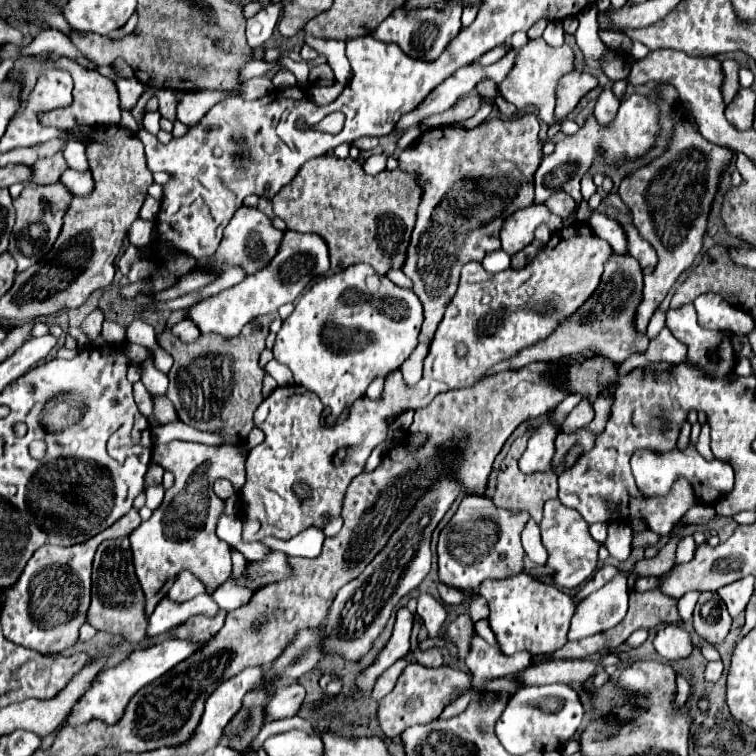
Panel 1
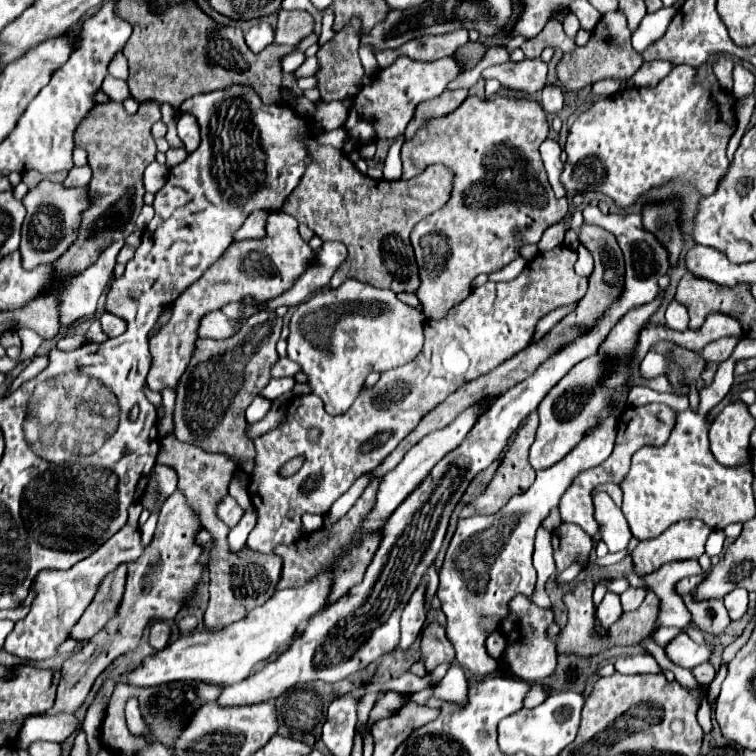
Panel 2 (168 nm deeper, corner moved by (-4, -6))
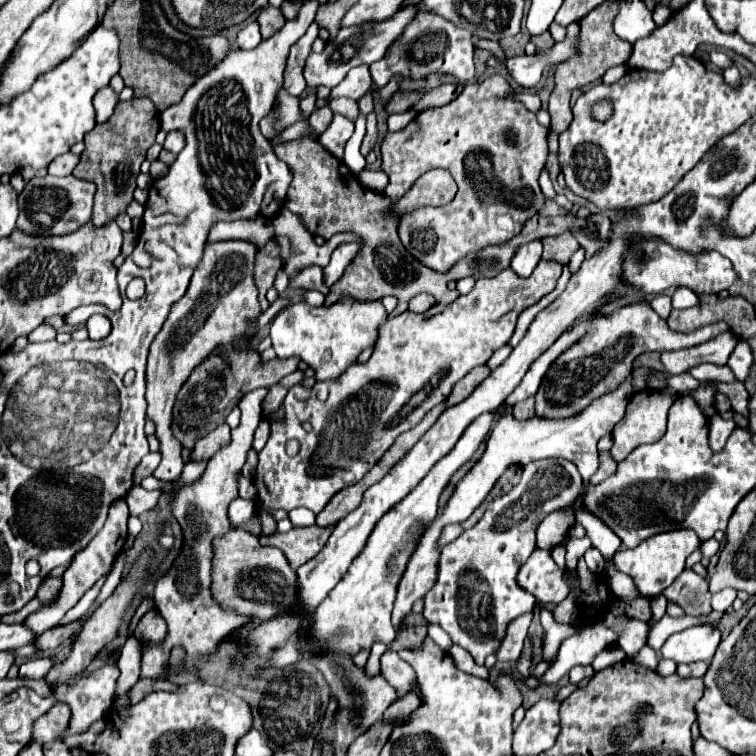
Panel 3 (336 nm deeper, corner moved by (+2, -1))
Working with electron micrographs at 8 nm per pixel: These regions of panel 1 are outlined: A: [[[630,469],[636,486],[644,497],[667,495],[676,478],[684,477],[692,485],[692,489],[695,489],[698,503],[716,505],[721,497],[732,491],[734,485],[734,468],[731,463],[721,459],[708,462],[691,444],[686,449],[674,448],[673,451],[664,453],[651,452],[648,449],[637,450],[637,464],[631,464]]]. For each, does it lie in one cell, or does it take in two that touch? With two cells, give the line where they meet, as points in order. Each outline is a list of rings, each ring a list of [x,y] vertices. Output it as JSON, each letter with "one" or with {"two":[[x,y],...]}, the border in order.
{"A":"one"}

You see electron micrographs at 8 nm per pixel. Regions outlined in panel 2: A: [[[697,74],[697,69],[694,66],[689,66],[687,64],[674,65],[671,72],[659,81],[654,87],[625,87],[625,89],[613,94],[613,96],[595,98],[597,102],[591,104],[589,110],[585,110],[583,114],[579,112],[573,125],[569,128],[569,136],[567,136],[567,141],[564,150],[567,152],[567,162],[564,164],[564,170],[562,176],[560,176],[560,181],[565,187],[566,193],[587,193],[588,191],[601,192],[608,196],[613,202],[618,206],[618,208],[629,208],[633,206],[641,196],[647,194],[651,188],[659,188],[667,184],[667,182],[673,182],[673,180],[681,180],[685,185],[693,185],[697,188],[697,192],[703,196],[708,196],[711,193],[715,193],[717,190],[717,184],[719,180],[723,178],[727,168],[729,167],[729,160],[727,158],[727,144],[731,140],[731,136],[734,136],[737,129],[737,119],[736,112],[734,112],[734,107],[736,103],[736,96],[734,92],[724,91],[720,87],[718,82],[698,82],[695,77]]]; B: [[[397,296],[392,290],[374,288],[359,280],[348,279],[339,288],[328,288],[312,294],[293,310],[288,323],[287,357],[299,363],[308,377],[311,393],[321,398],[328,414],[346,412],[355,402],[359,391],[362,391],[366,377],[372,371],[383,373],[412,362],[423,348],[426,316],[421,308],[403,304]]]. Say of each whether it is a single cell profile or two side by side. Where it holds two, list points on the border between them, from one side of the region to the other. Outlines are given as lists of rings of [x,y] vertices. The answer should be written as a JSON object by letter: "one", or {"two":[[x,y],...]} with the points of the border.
{"A":"one","B":"one"}

